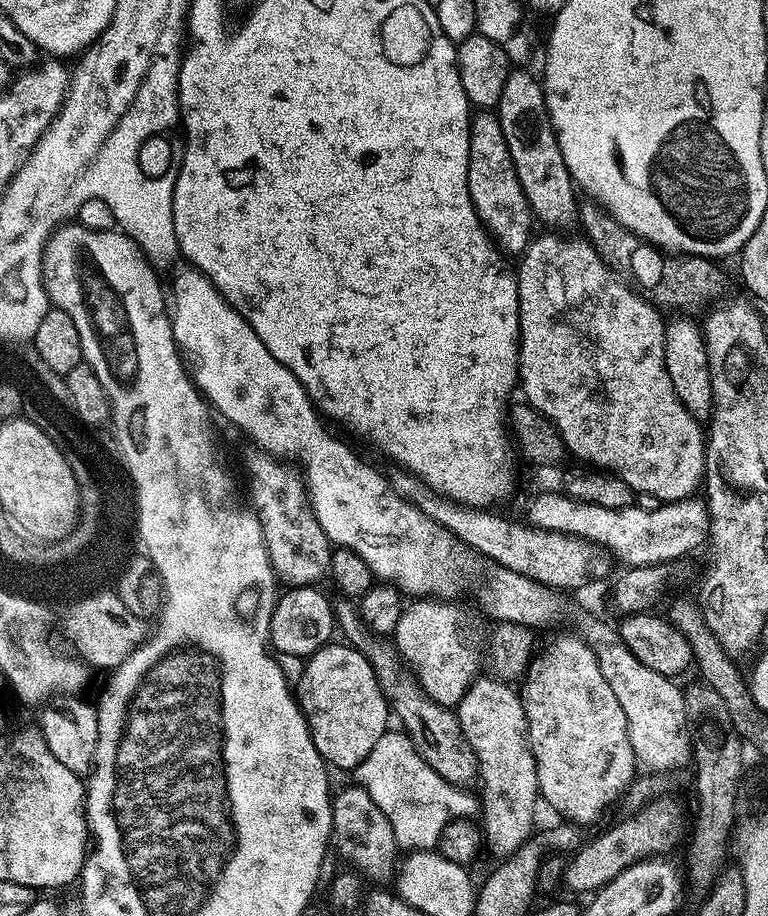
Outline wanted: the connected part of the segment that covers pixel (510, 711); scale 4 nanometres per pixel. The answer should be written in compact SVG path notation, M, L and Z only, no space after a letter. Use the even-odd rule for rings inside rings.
M481 675L462 694L454 711L480 763L479 783L484 783L482 834L489 848L507 858L525 844L533 832L532 807L538 801L538 774L528 743L528 718L519 691L495 675Z

